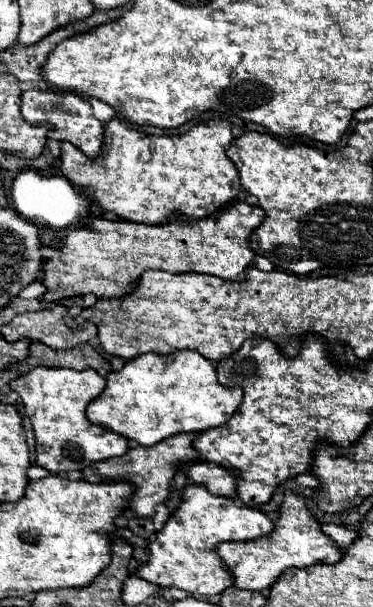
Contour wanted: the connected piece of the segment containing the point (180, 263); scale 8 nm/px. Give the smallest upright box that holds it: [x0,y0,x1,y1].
[41,202,265,302]

